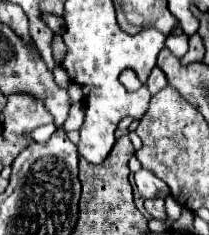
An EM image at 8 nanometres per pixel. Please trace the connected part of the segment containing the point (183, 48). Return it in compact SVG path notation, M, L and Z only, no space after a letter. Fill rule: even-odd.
M168 35L166 47L168 47L176 57L182 57L182 55L188 51L188 37L186 37L186 35L180 35L180 37Z

